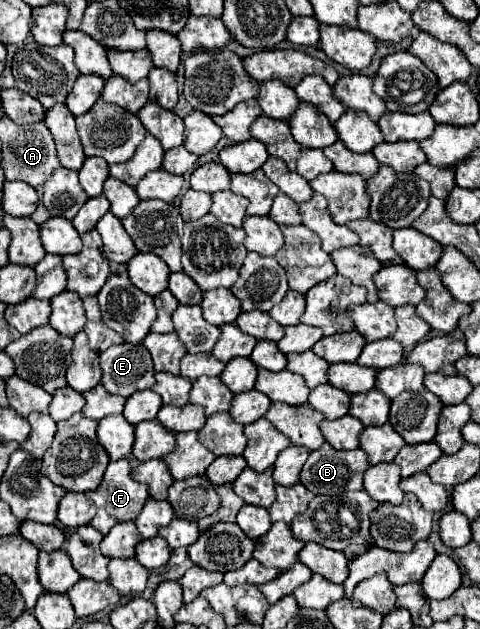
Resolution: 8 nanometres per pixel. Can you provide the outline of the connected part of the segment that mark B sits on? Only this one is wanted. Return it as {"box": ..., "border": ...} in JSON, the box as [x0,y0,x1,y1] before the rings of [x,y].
{"box":[300,442,368,496],"border":[[[324,442],[318,450],[310,452],[310,458],[306,460],[302,472],[300,472],[300,482],[312,492],[312,494],[326,494],[326,496],[336,496],[344,494],[350,490],[362,490],[362,476],[368,468],[368,458],[366,452],[360,448],[348,450],[348,452],[338,452]]]}

